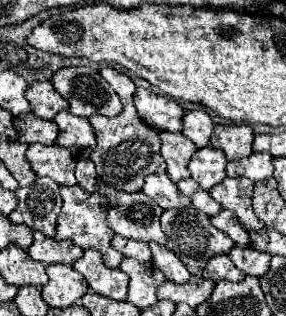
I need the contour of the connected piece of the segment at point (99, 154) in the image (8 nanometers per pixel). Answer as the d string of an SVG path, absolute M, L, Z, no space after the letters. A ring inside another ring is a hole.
M103 67L99 73L107 83L111 83L113 91L119 95L119 99L123 103L123 111L121 111L119 117L113 117L113 119L101 117L101 115L89 117L89 123L93 125L95 135L97 135L97 145L91 151L91 161L97 167L97 175L107 185L111 185L119 191L135 193L135 191L141 191L147 175L167 171L167 165L165 165L165 161L159 153L159 145L161 145L159 143L159 131L145 125L145 121L137 115L137 109L133 105L135 83L127 75L115 71L111 67Z

